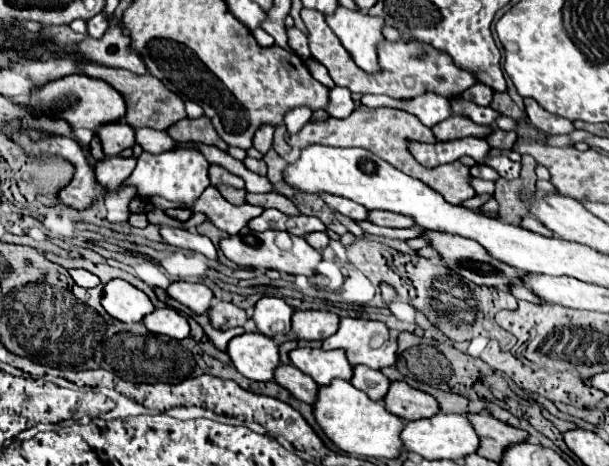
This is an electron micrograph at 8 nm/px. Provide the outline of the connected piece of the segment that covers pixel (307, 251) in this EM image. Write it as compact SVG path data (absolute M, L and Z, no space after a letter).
M244 227L240 233L222 239L220 249L230 261L234 261L240 267L252 267L252 269L262 267L262 269L276 269L276 271L288 273L288 275L312 277L314 267L320 263L320 255L302 237L296 237L296 235L290 235L290 239L292 239L290 249L280 249L276 245L276 235L278 235L278 231L258 233L258 231L252 231L250 227Z

